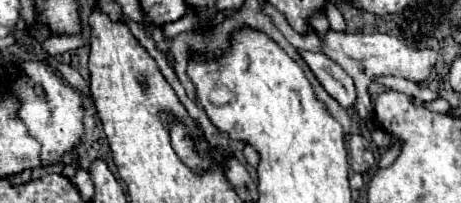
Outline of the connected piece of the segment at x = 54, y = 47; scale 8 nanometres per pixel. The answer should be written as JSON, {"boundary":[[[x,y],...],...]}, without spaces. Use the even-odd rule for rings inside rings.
{"boundary":[[[80,35],[74,36],[51,36],[42,42],[42,47],[51,56],[79,48],[89,43],[90,39],[84,40]]]}

